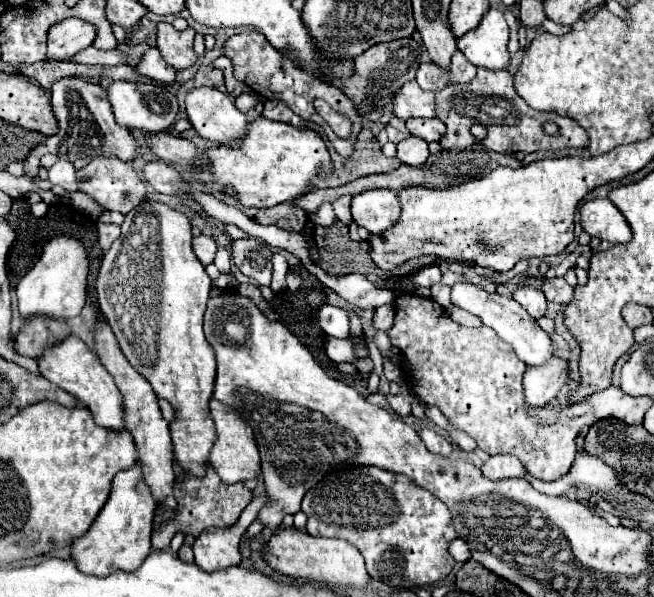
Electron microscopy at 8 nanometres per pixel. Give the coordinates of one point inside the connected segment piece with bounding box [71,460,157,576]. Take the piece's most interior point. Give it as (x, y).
(120, 539)

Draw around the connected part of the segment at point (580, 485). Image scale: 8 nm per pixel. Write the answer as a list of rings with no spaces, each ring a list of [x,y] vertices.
[[[581,450],[575,456],[573,466],[567,476],[563,476],[555,482],[541,482],[527,474],[527,480],[531,482],[531,486],[535,490],[539,490],[543,494],[551,494],[551,496],[561,496],[569,488],[583,490],[583,492],[587,492],[587,496],[589,496],[587,500],[593,508],[599,504],[599,500],[607,500],[611,492],[621,492],[621,490],[627,492],[627,486],[623,484],[621,476],[611,466],[607,466],[603,460],[587,454],[585,450]]]

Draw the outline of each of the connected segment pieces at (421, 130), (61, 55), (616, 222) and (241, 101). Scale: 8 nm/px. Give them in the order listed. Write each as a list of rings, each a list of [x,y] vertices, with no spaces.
[[[409,120],[407,130],[425,142],[439,142],[445,134],[445,124],[441,120]]]
[[[69,18],[51,26],[47,36],[45,60],[67,60],[91,46],[95,38],[95,26],[79,18]]]
[[[609,198],[585,202],[581,208],[581,226],[587,234],[611,244],[629,242],[633,236],[631,226]]]
[[[241,94],[241,96],[235,98],[235,106],[237,106],[241,112],[249,112],[251,108],[255,108],[257,102],[259,102],[259,100],[257,100],[257,96],[253,96],[253,94]]]

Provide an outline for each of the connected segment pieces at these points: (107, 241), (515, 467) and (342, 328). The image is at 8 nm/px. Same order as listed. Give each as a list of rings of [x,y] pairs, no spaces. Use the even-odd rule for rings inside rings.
[[[97,224],[97,232],[99,232],[99,244],[103,250],[107,250],[121,234],[119,226],[115,224]]]
[[[491,456],[483,466],[483,474],[491,480],[503,478],[525,478],[527,470],[515,456]]]
[[[325,304],[319,310],[319,326],[329,336],[347,338],[349,336],[349,314],[343,308]]]

